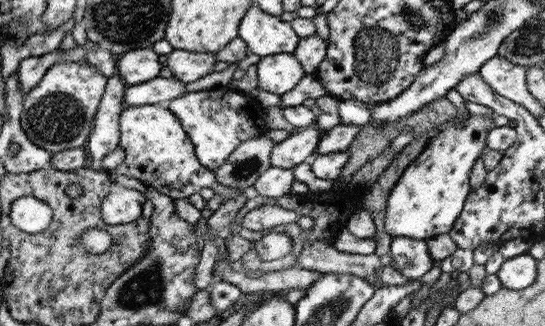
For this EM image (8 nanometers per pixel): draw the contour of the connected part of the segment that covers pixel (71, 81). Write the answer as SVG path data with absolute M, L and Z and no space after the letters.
M60 62L44 73L38 84L24 94L20 115L23 139L49 152L86 147L94 115L107 78L87 62Z

